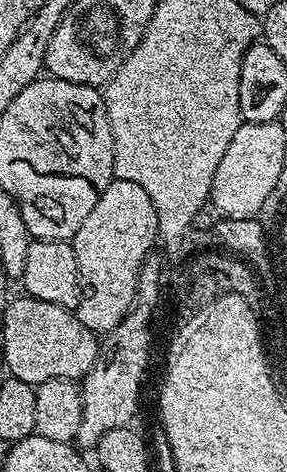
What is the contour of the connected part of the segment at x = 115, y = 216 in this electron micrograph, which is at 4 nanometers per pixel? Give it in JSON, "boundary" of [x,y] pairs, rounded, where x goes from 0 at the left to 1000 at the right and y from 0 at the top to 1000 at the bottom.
{"boundary":[[[390,379],[380,396],[338,422],[338,439],[310,447],[310,464],[282,472],[282,481],[261,492],[244,515],[268,540],[268,566],[275,568],[275,653],[268,669],[296,693],[310,693],[334,710],[366,710],[436,667],[470,642],[470,619],[484,614],[484,574],[498,568],[498,551],[530,542],[526,528],[547,519],[554,502],[554,475],[547,472],[547,447],[533,439],[533,422],[505,413],[505,405],[477,388]]]}

